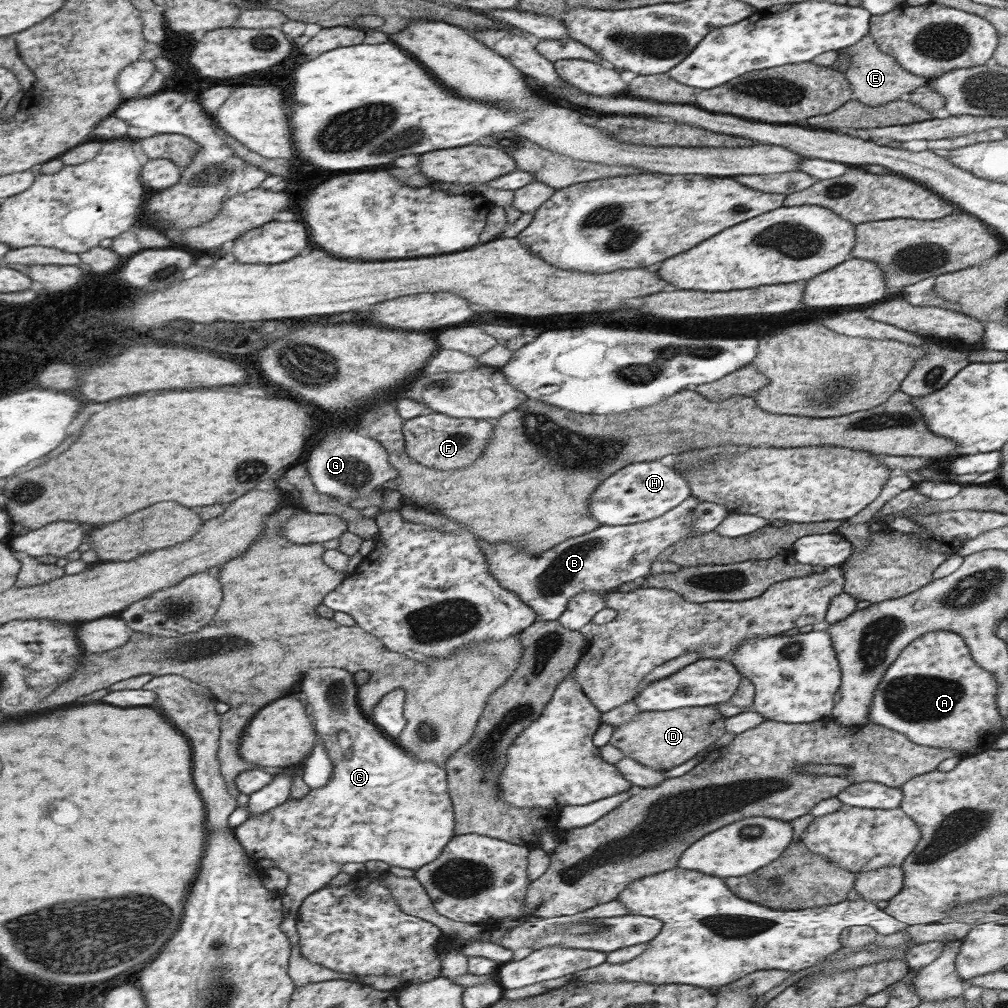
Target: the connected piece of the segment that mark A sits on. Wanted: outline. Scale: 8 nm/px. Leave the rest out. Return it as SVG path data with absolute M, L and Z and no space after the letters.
M938 630L920 637L918 640L913 641L907 649L904 649L899 657L896 657L894 664L884 674L883 681L879 683L876 696L872 698L871 719L872 723L887 726L890 730L900 731L900 733L908 735L911 742L916 745L932 746L933 748L944 750L957 750L957 752L963 754L963 757L971 757L974 754L990 750L996 739L1003 734L1003 728L1005 728L1004 718L1000 716L999 712L999 684L995 682L995 676L990 671L983 670L982 666L976 662L971 655L966 640L962 639L962 636L955 634L954 631L946 630Z

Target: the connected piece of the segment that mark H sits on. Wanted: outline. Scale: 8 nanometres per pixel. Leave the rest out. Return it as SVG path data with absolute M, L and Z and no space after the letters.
M668 461L636 462L616 471L603 484L600 484L599 488L596 488L596 492L591 498L591 514L592 518L596 518L602 525L631 525L637 522L651 521L653 518L671 512L690 496L691 486L688 485L688 481L674 468L671 468Z

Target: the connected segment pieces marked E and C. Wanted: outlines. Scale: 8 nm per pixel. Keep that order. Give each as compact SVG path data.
M872 36L864 37L862 41L848 47L846 51L850 53L850 66L844 70L844 74L846 74L847 81L851 83L851 89L856 94L854 98L868 106L886 105L888 102L900 99L902 94L910 94L912 90L927 84L927 78L912 74L911 71L900 66L895 55L880 51Z
M338 667L320 670L312 668L304 674L302 692L308 696L310 708L316 710L312 712L318 726L316 730L320 730L320 734L324 734L328 742L341 742L328 746L330 757L336 765L334 778L328 786L312 789L302 799L292 797L278 809L249 818L237 827L236 834L250 854L260 860L272 858L276 867L290 873L290 887L283 893L286 906L283 929L292 939L294 947L301 946L299 914L304 901L311 894L327 889L328 884L342 872L344 865L350 862L382 861L389 866L417 870L438 860L455 836L454 804L446 767L415 758L410 752L400 748L396 740L383 734L376 724L370 724L362 716L361 704L358 704L358 690L354 686L350 671Z

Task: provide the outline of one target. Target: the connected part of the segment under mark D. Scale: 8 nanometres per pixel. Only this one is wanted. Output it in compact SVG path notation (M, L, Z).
M717 705L707 708L684 708L667 711L639 712L626 724L615 726L610 745L622 750L625 757L654 770L666 771L680 766L700 752L709 750L712 743L727 731L727 718Z

